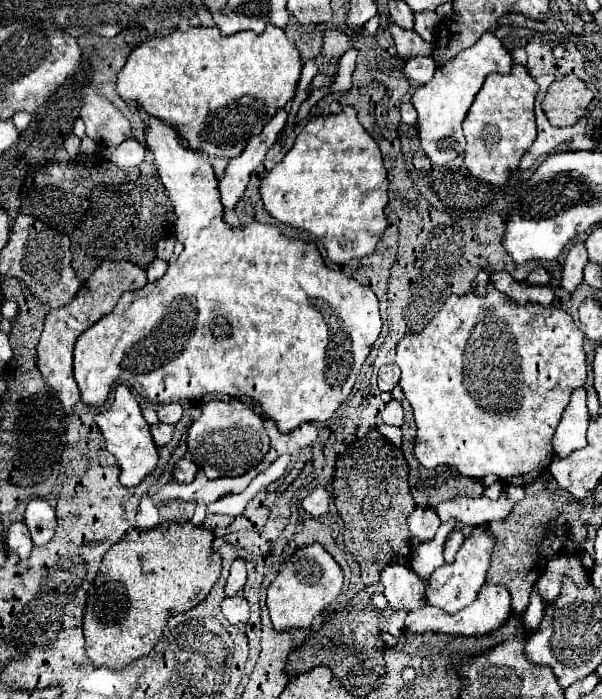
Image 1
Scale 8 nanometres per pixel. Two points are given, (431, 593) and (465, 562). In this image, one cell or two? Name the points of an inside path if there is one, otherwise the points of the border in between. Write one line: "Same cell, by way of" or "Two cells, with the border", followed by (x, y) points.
Same cell, by way of (433, 595), (454, 584), (461, 581)

